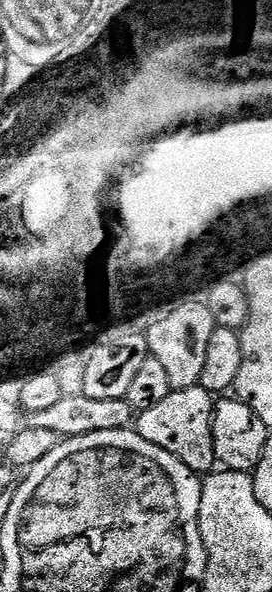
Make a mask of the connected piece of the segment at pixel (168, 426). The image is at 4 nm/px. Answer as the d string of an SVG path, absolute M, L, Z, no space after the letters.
M202 385L180 391L172 390L171 395L165 397L165 401L153 405L153 409L138 412L133 427L141 437L145 437L145 441L157 445L157 449L173 453L173 457L177 457L177 461L185 464L190 471L207 473L217 463L213 449L215 405L216 400L212 392L207 391Z

